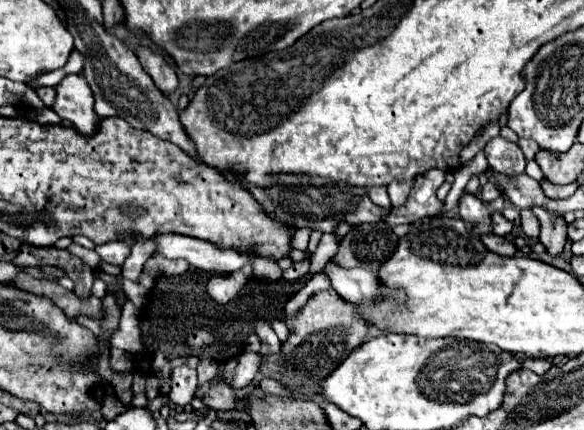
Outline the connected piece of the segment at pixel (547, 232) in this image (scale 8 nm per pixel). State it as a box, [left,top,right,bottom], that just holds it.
[531,207,567,255]

